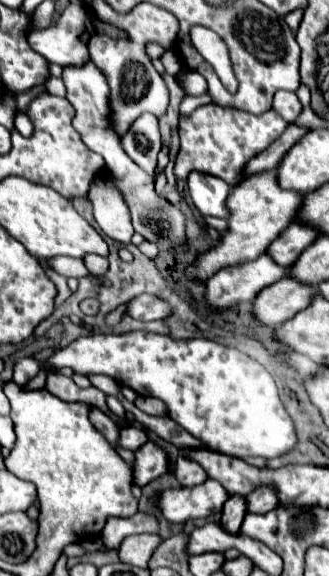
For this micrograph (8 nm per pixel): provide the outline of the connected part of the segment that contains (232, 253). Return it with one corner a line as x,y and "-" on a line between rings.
277,168
263,170
259,174
245,178
229,194
229,210
231,210
229,230
223,232
223,238
215,248
197,258
197,274
201,274
201,280
209,278
209,274
215,274
221,266
253,260
257,258
257,254
263,254
269,248
269,242
273,242
295,220
301,204
303,204
301,192
285,190
279,186

